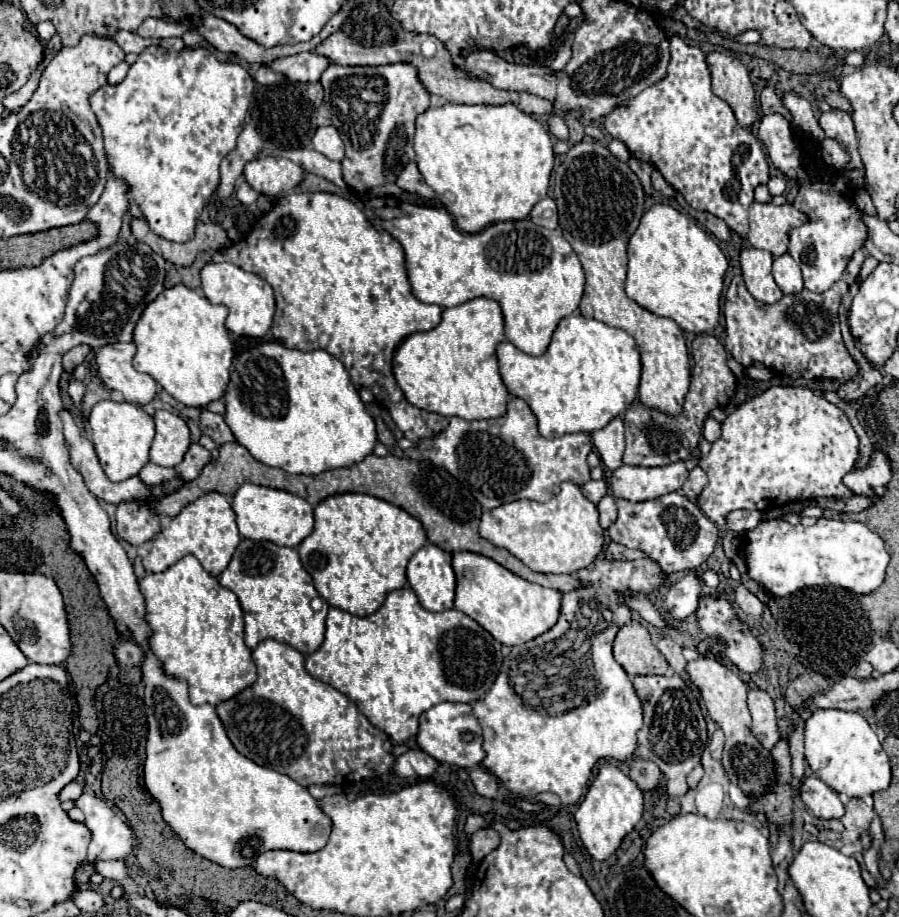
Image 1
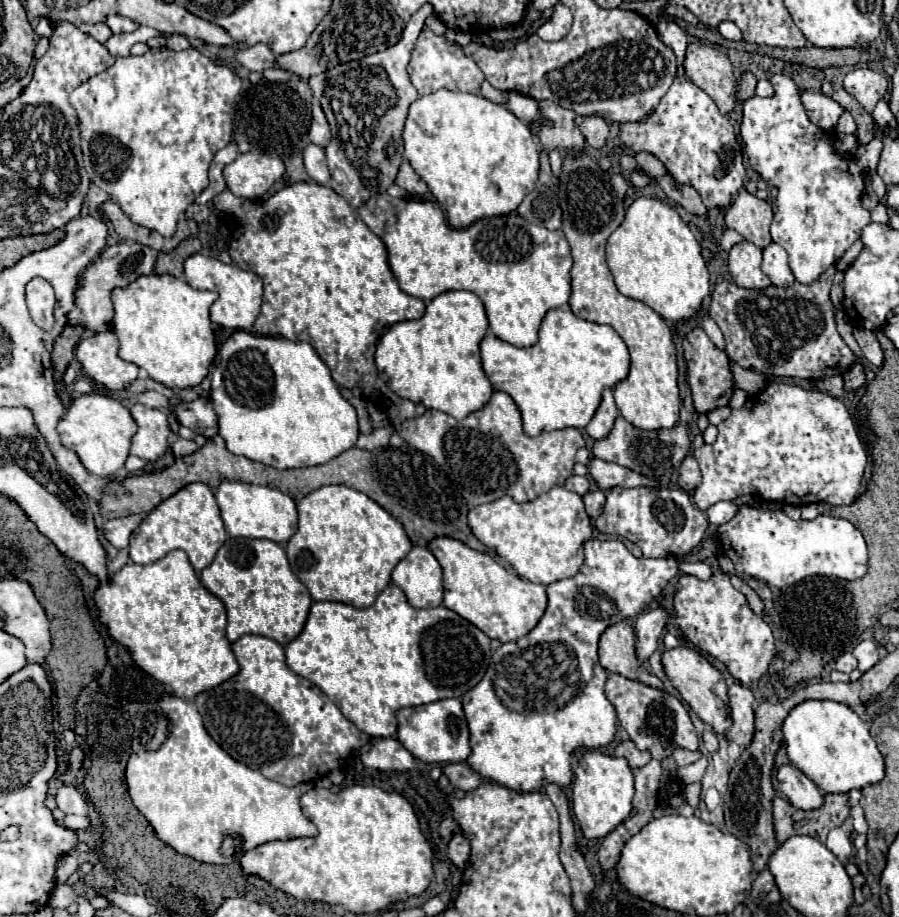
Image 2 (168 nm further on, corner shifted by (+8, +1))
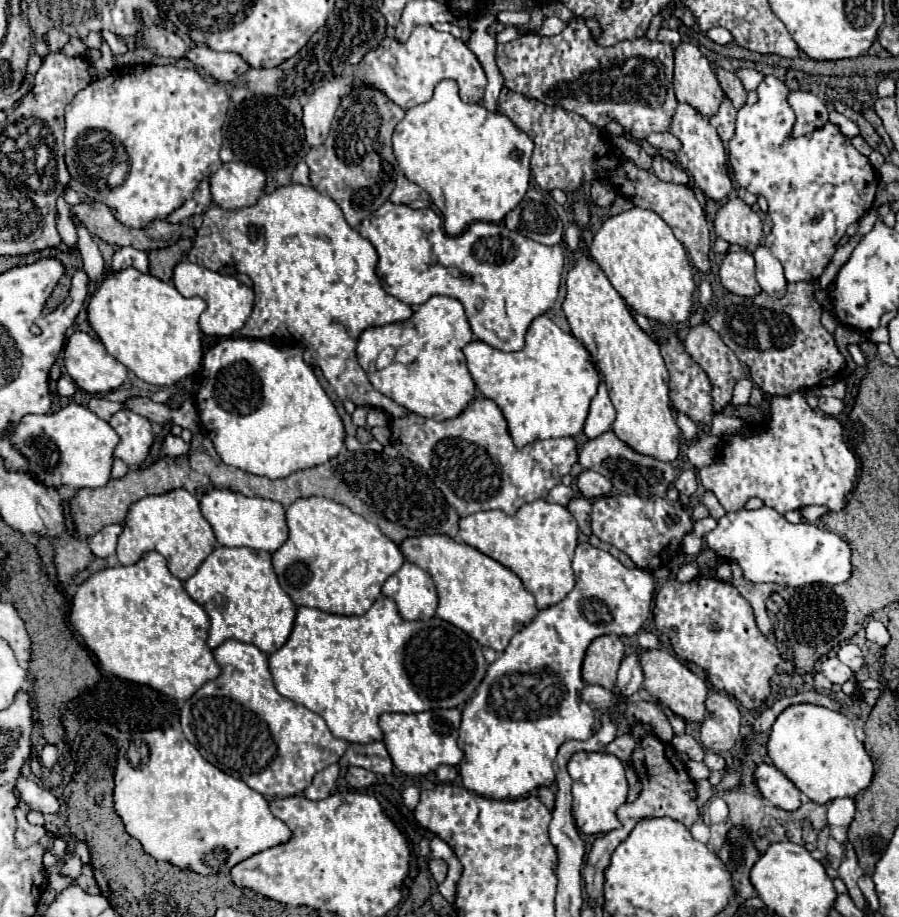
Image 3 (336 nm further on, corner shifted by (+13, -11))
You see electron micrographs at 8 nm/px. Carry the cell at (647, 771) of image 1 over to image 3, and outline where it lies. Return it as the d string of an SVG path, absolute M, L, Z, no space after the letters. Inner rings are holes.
M622 734L616 740L612 740L604 752L618 756L618 760L622 760L624 764L630 764L630 756L634 754L634 748L638 748L638 742L630 734Z

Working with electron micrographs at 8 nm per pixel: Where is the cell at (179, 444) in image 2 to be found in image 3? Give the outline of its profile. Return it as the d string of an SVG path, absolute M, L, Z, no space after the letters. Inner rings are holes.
M166 436L164 440L164 454L170 456L170 458L176 458L176 456L184 456L186 452L190 450L190 446L182 440L182 438L176 438L176 436Z

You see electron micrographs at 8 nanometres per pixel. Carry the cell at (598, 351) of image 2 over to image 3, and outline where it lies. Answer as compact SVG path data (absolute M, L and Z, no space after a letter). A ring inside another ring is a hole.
M546 314L530 324L524 350L506 354L474 340L464 348L464 356L476 388L494 400L508 420L516 448L524 448L534 440L564 438L582 432L588 406L600 384L600 372L582 340L562 332Z

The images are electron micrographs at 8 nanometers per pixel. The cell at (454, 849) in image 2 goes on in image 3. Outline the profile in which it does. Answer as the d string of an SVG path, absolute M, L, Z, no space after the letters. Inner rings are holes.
M432 858L432 860L430 860L430 872L432 872L434 880L436 880L438 884L442 884L444 878L446 878L446 872L448 872L448 864L446 864L444 860Z

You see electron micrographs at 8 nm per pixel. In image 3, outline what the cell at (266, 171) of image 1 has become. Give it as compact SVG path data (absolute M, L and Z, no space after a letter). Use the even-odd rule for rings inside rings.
M228 162L210 176L212 198L226 210L256 204L266 186L262 170L244 162Z

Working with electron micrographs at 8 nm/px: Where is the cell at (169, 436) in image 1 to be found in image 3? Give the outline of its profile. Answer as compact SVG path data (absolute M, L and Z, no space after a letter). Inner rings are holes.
M120 410L110 418L110 426L120 436L120 444L116 446L114 456L128 466L140 466L154 444L150 422L130 410Z

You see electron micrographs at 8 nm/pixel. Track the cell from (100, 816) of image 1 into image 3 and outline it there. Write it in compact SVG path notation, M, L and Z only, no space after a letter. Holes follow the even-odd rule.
M20 776L18 790L20 790L20 798L32 810L38 810L42 814L58 814L60 812L60 800L48 788L42 788L42 786L34 784L32 780Z

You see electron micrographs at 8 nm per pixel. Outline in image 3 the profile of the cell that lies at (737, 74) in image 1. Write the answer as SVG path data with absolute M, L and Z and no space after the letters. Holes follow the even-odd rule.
M680 44L674 50L674 90L678 102L694 106L704 116L714 116L722 104L724 90L712 72L708 58L694 44Z

